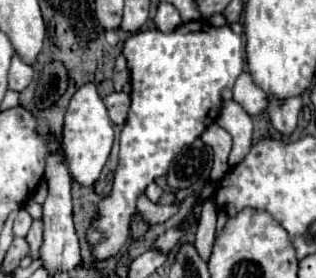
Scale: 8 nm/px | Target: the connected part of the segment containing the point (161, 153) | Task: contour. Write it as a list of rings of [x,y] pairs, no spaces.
[[[191,21],[177,27],[173,33],[161,33],[159,29],[145,29],[129,35],[123,45],[123,55],[131,69],[131,109],[127,123],[121,131],[121,149],[119,149],[119,165],[115,173],[115,183],[111,197],[105,197],[99,203],[99,219],[93,221],[89,229],[89,243],[97,259],[113,257],[127,241],[131,217],[135,213],[135,201],[139,193],[145,191],[147,183],[167,173],[171,159],[187,145],[193,143],[209,123],[213,123],[221,109],[221,91],[225,87],[233,87],[235,79],[243,73],[243,43],[241,37],[235,35],[229,25],[213,27],[207,21]]]

